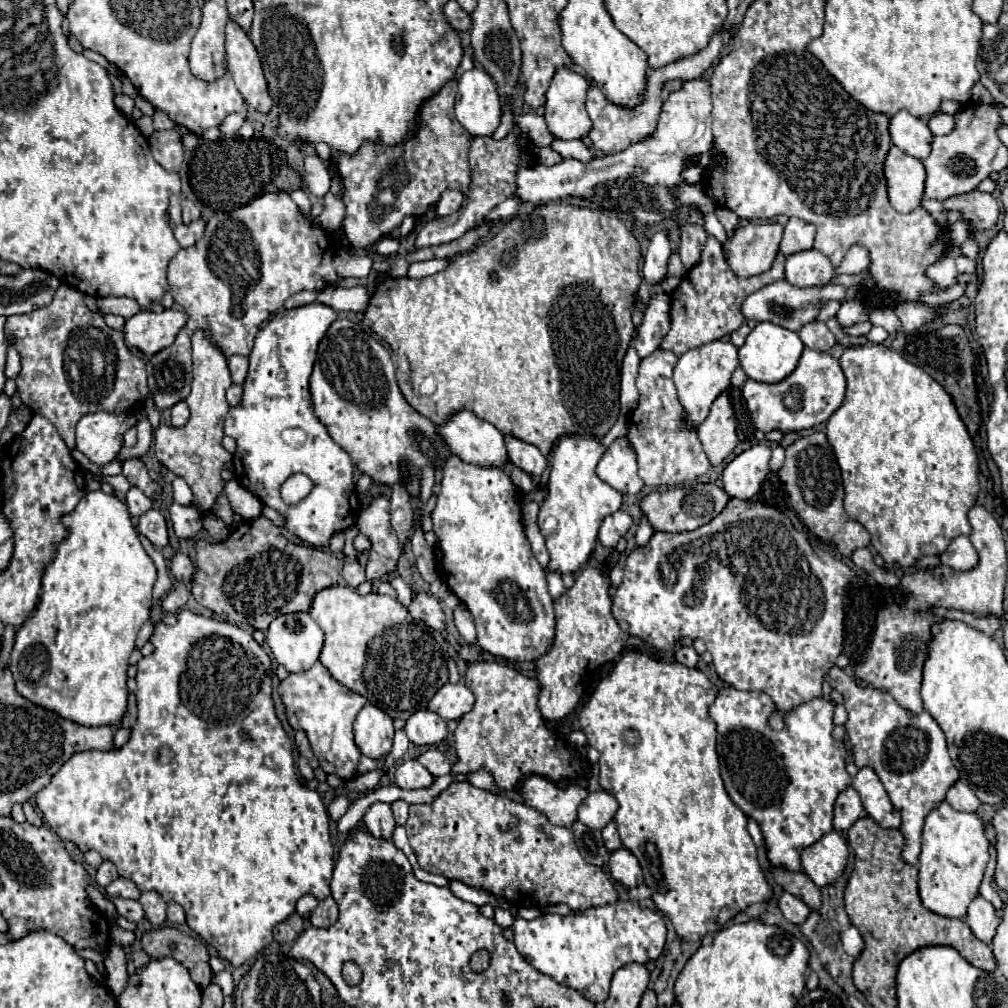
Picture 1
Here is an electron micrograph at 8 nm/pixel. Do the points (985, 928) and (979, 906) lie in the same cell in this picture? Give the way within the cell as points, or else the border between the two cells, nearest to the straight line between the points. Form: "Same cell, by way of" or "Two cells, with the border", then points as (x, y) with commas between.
Same cell, by way of (980, 923)

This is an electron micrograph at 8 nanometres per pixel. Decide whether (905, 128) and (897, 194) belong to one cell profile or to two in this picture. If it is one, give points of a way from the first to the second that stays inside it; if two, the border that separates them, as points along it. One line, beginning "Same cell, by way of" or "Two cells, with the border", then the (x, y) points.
Two cells, with the border (891, 144), (895, 144), (898, 148), (900, 148), (900, 150), (906, 152), (906, 154), (909, 154), (914, 158), (919, 158), (921, 161), (923, 161)

